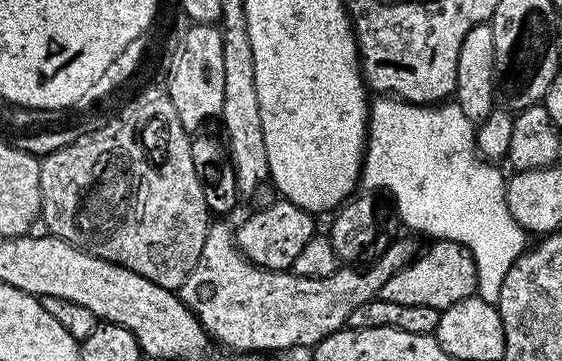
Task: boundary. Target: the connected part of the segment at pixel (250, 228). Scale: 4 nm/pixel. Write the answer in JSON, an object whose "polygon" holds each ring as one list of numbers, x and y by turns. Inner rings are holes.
{"polygon":[[279,201,272,202,265,210,250,215,240,227,237,225,234,230,234,245,255,266,262,266,265,270,287,271,294,264,294,260,298,260,302,248,306,248,312,235,317,233,318,226,309,211,290,201]]}

